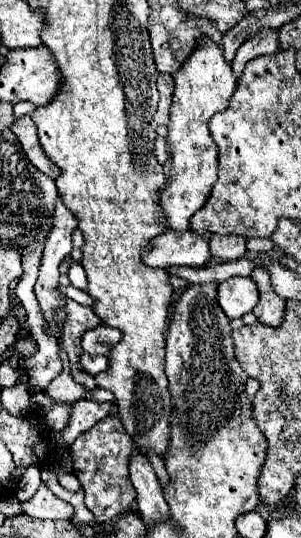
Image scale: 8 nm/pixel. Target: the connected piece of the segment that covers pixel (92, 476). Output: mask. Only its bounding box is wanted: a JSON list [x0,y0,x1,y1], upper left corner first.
[71,414,137,522]

